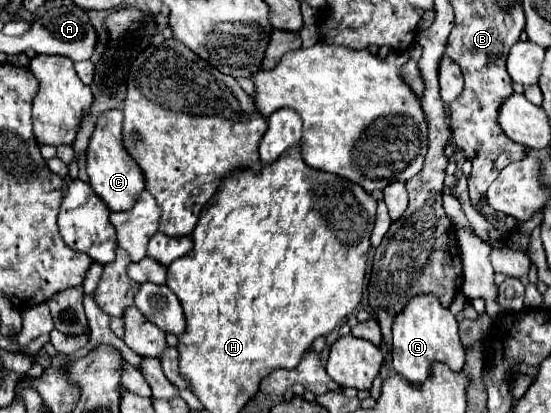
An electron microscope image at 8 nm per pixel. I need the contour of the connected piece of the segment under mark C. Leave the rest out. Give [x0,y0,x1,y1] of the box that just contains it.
[86,109,144,211]

